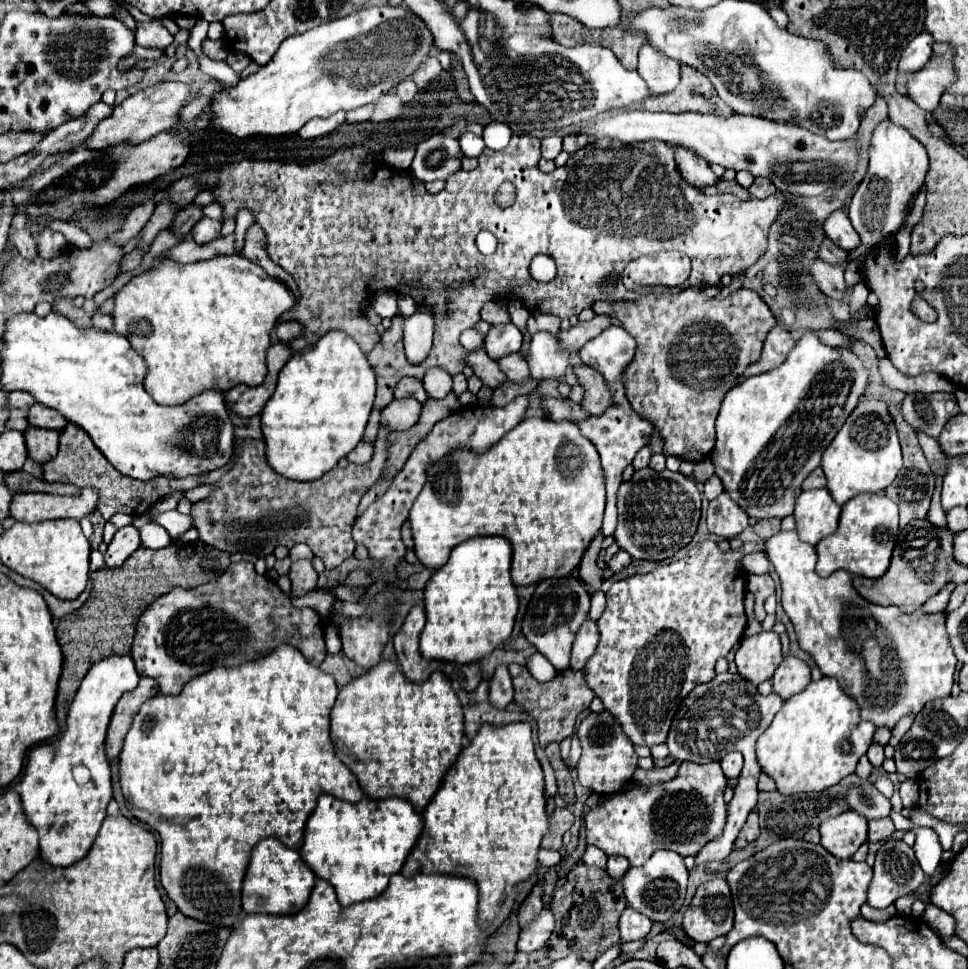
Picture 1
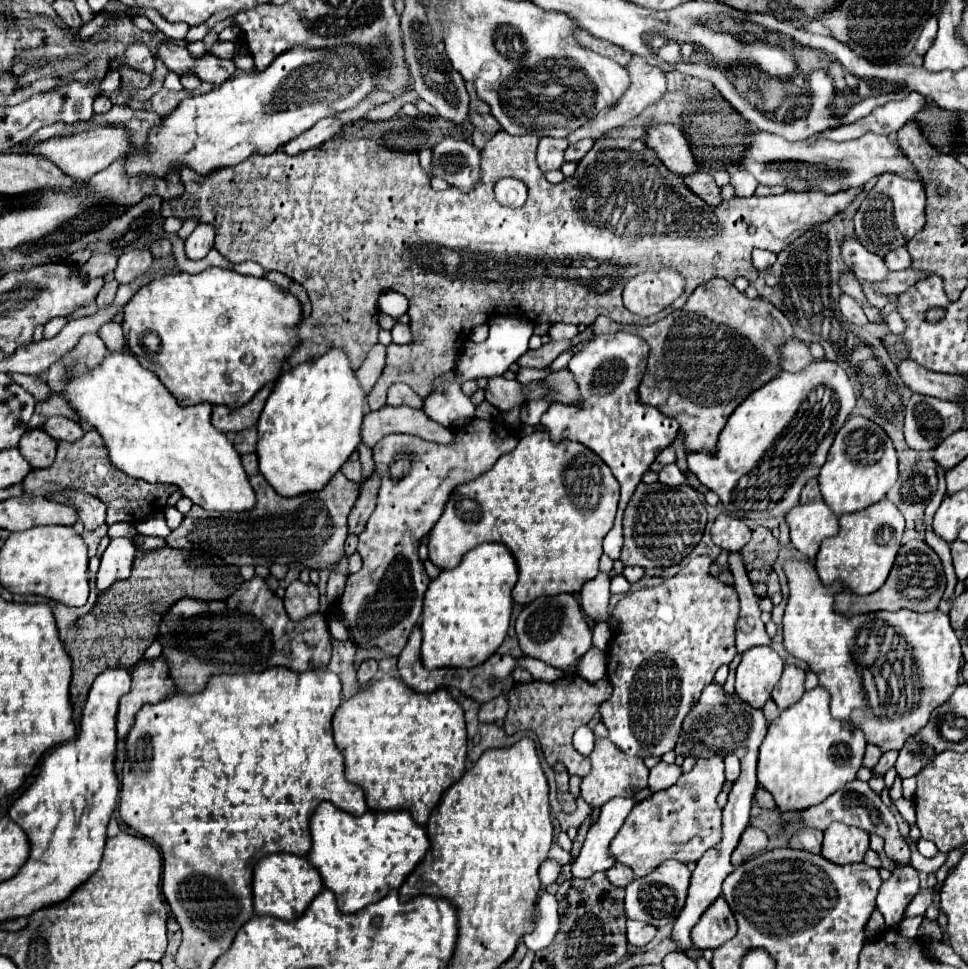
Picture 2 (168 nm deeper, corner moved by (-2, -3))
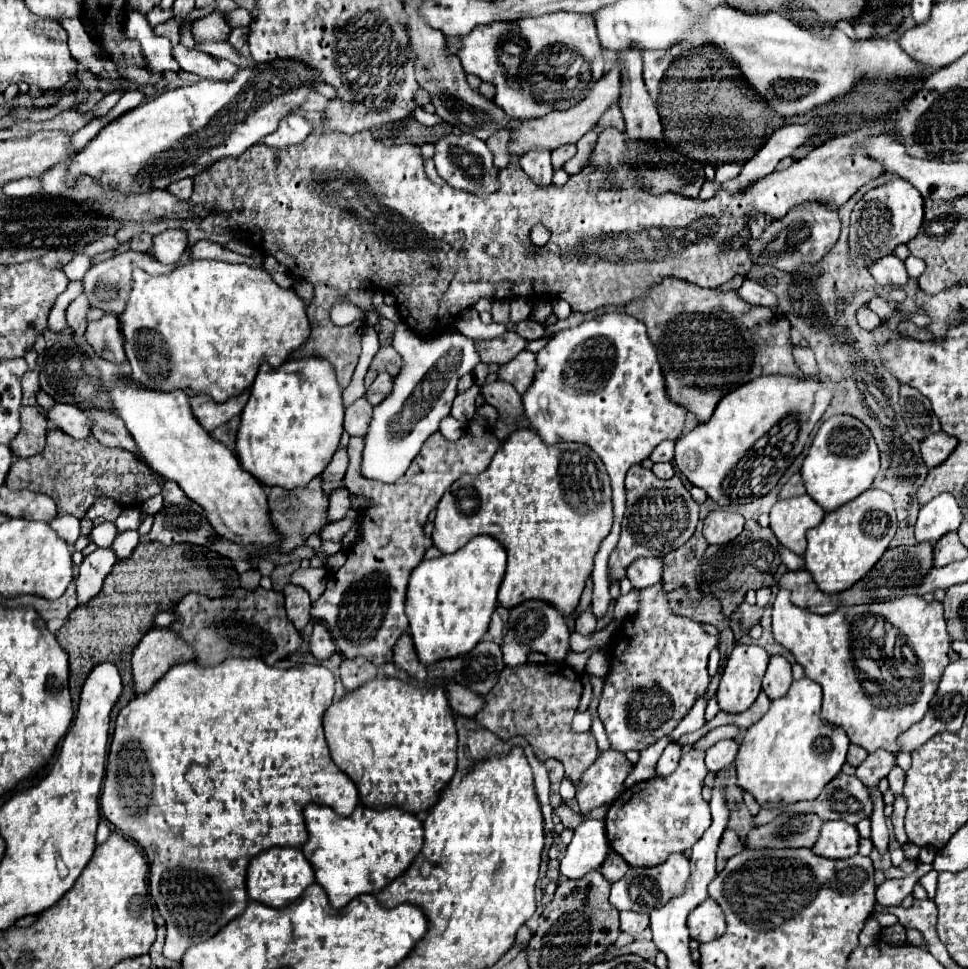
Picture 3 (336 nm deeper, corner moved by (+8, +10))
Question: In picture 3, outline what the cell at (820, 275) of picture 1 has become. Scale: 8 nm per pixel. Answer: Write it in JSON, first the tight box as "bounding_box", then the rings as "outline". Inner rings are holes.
{"bounding_box":[856,306,882,332],"outline":[[[862,306],[862,308],[858,310],[856,320],[858,320],[858,324],[860,324],[866,332],[872,332],[874,328],[878,328],[878,326],[882,324],[882,320],[880,320],[874,312],[870,312],[866,306]]]}

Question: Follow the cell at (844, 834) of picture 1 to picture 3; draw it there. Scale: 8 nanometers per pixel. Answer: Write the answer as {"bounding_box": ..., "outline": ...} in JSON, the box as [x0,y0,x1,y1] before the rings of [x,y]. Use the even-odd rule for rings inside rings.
{"bounding_box":[812,820,860,860],"outline":[[[832,820],[832,822],[824,822],[822,834],[812,850],[814,854],[832,860],[848,858],[858,854],[858,840],[860,836],[856,826],[850,826],[848,822],[842,820]]]}

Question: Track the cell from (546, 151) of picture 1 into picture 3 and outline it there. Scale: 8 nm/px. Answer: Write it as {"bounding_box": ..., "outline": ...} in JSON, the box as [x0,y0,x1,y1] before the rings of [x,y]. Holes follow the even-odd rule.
{"bounding_box":[520,150,552,188],"outline":[[[534,150],[528,152],[524,158],[520,158],[522,170],[532,178],[534,184],[546,188],[552,184],[552,164],[550,164],[550,152],[544,150]]]}

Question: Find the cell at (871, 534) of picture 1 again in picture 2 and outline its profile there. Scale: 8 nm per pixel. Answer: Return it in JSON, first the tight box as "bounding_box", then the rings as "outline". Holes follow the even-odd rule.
{"bounding_box":[816,499,904,595],"outline":[[[882,499],[858,513],[846,513],[840,517],[840,533],[824,539],[816,555],[816,571],[824,585],[840,579],[848,589],[858,595],[868,595],[884,585],[900,549],[904,531],[904,517],[896,505]]]}

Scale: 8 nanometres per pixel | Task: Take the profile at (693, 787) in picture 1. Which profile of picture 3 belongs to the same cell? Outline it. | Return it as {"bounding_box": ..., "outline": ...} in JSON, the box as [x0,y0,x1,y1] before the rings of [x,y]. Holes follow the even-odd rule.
{"bounding_box":[606,750,710,866],"outline":[[[690,750],[682,756],[680,766],[670,776],[656,776],[626,788],[606,814],[606,834],[614,852],[630,866],[658,866],[674,852],[692,848],[710,828],[710,806],[702,798],[704,776],[708,774],[702,750]]]}

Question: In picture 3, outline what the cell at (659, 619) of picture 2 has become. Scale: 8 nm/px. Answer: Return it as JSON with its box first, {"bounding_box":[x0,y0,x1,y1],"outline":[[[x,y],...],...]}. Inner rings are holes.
{"bounding_box":[598,584,718,752],"outline":[[[662,584],[638,590],[640,594],[640,610],[622,624],[622,628],[612,636],[608,656],[610,656],[610,674],[604,678],[604,690],[598,704],[598,718],[602,720],[610,746],[618,752],[626,750],[644,750],[656,744],[660,738],[668,736],[678,722],[690,712],[694,702],[704,696],[710,684],[710,676],[706,670],[708,654],[718,646],[716,636],[708,636],[698,622],[692,622],[682,616],[674,616],[666,602],[666,592],[662,592]]]}

